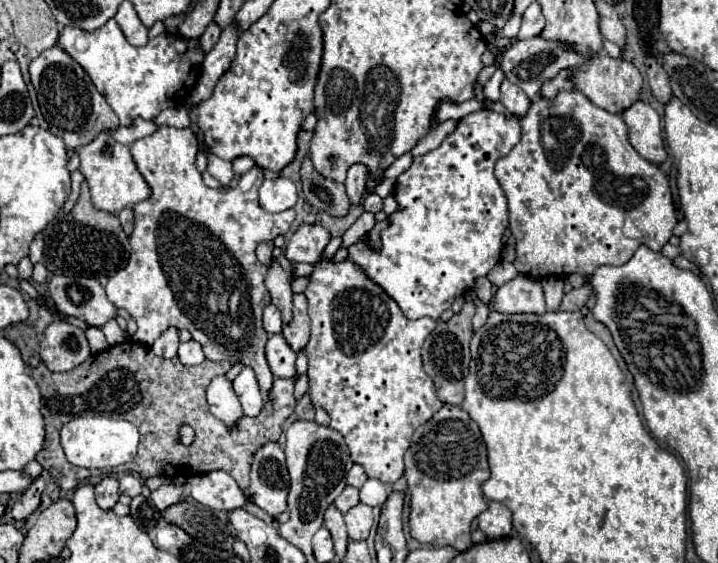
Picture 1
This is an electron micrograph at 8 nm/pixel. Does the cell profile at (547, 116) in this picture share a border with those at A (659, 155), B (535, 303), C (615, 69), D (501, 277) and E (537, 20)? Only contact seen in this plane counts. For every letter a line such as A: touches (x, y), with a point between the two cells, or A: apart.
A: touches (633, 146)
B: touches (529, 276)
C: touches (594, 102)
D: touches (515, 268)
E: apart

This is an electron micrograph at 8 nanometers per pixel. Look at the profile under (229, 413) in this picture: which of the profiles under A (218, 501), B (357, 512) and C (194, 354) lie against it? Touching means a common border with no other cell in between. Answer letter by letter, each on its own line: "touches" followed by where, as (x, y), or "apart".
A: apart
B: apart
C: apart

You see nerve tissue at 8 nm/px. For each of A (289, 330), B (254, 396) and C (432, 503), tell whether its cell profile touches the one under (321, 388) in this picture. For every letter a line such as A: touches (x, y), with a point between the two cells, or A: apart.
A: touches (309, 320)
B: apart
C: touches (411, 437)

